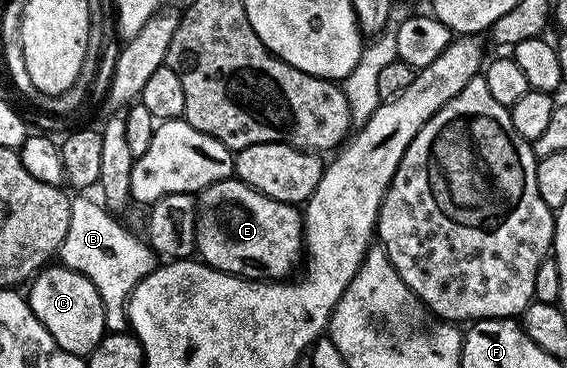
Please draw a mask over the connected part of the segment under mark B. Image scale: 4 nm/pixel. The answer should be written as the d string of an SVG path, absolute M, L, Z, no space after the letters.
M79 193L71 200L69 231L59 247L58 262L93 281L93 289L103 302L107 331L123 333L128 330L127 298L136 285L157 266L157 256L142 238L126 231L116 216L98 198L86 199Z

